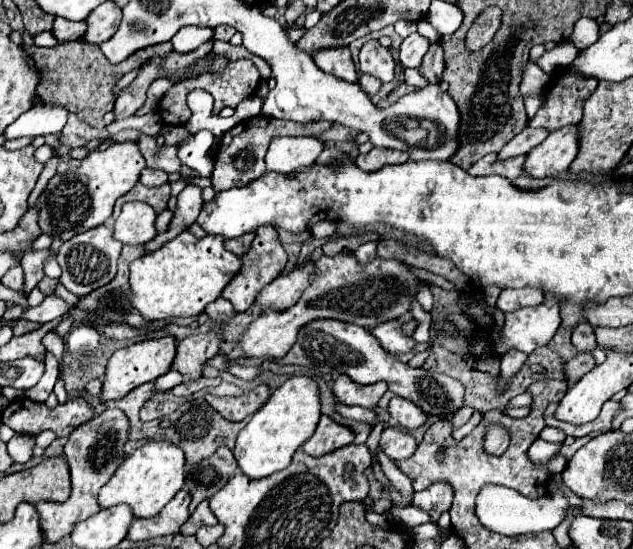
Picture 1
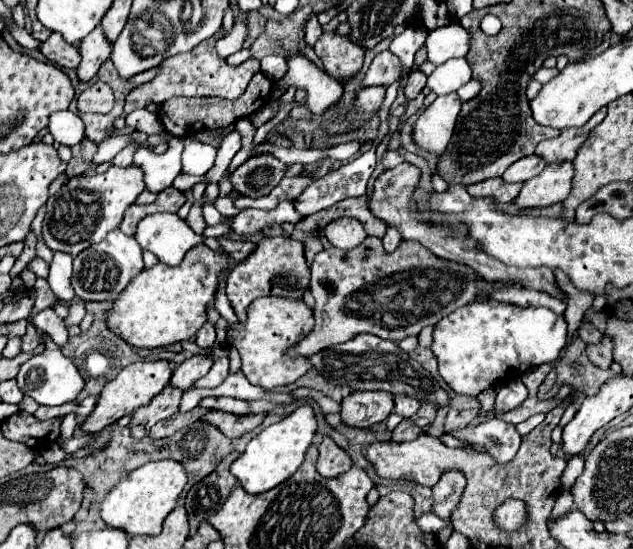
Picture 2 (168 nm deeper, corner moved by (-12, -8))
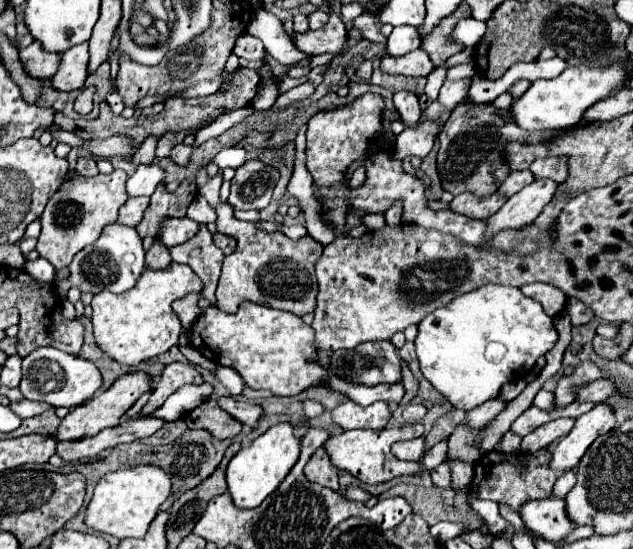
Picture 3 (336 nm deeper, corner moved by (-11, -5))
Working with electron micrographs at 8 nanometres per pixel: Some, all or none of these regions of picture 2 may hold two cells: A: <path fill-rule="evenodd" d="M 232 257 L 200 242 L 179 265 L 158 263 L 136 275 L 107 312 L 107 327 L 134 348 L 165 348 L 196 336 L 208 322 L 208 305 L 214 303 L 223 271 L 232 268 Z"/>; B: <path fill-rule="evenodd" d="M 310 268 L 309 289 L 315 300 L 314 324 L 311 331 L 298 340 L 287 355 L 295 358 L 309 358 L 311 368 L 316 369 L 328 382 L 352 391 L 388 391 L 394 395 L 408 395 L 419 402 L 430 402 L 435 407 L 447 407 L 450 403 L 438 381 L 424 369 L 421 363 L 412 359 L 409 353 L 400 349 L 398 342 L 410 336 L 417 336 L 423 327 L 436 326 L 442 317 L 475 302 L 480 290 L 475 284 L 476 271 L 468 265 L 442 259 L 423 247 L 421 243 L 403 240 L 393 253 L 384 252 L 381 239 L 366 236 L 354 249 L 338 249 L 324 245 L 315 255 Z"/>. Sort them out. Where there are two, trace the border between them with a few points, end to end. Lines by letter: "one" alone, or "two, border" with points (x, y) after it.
A: one
B: two, border (397, 342), (380, 338), (375, 334), (359, 333), (348, 340), (316, 351), (309, 358)

